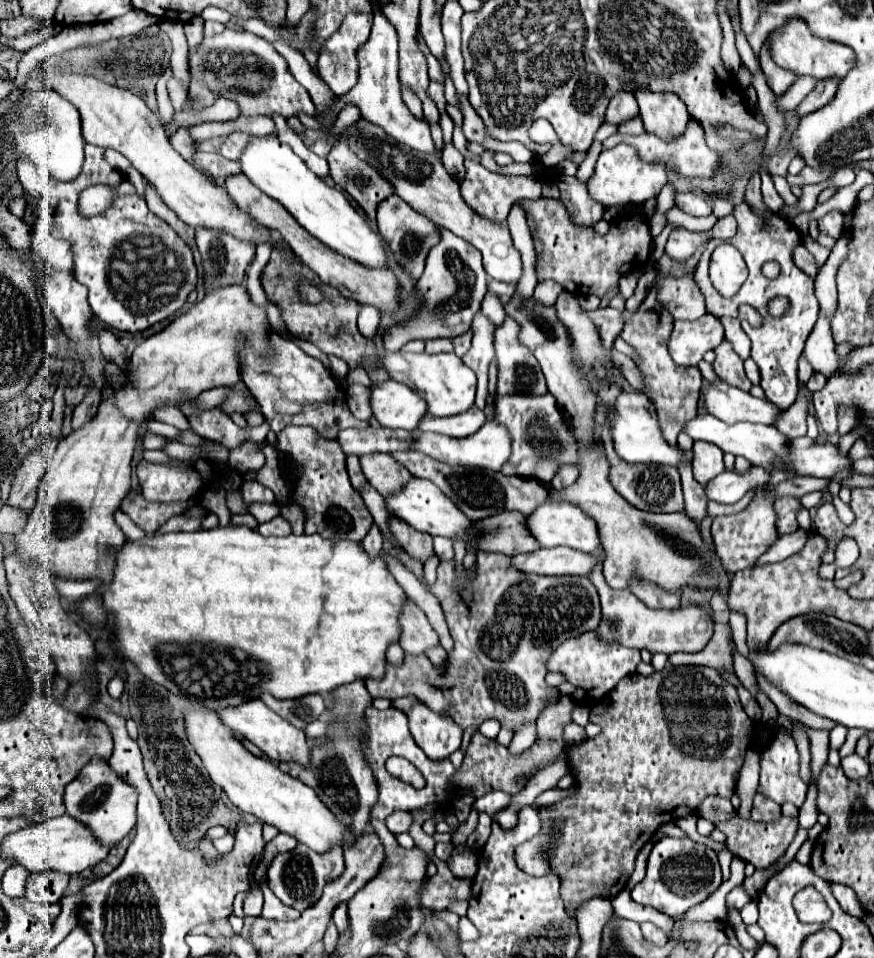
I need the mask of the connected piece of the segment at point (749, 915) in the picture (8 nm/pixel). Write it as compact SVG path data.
M750 901L740 913L742 913L742 921L744 921L746 925L756 923L756 921L758 921L758 903L756 903L756 901Z

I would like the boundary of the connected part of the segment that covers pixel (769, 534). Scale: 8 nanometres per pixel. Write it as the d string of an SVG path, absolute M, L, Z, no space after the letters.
M766 485L766 489L762 489L760 493L756 493L756 497L752 499L752 503L736 515L724 515L724 517L714 517L712 521L712 539L716 545L716 555L722 563L722 567L726 569L726 573L736 573L740 569L752 567L754 561L776 541L776 513L772 507L772 501L768 501L764 497L764 491L768 491L770 485Z

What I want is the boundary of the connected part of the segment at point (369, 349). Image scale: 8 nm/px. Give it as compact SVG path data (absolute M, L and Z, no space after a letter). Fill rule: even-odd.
M278 239L276 249L272 251L272 257L260 277L266 297L268 297L268 301L272 301L280 309L286 329L300 339L312 341L324 353L344 359L350 367L374 367L378 361L374 345L356 327L358 303L352 299L346 299L338 289L332 289L330 285L324 287L324 301L322 303L318 303L318 305L298 303L296 287L294 287L294 271L300 265L296 265L296 263L302 263L302 261L292 253L292 249L288 247L288 243L284 239Z

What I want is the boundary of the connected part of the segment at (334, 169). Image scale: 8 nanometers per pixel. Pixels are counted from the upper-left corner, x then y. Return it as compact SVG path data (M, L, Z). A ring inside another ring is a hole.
M346 135L338 137L336 147L332 147L328 155L328 165L334 183L342 187L364 209L368 221L374 223L380 201L394 195L390 181L352 153Z

